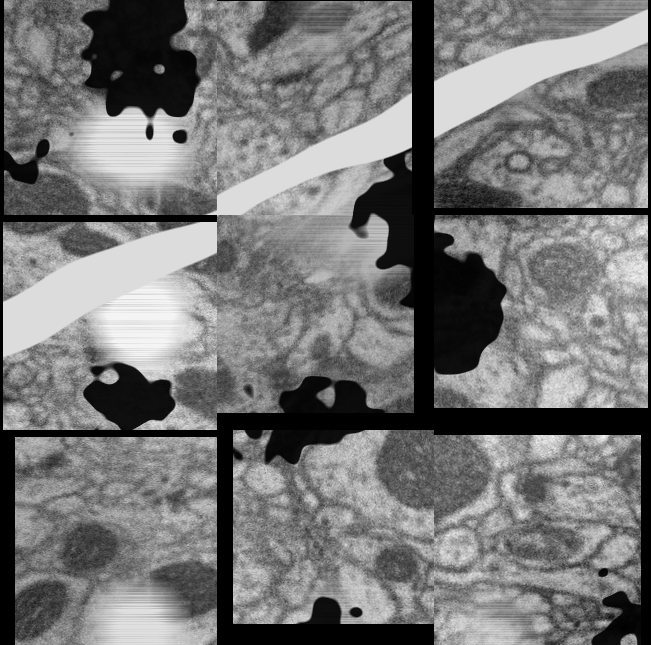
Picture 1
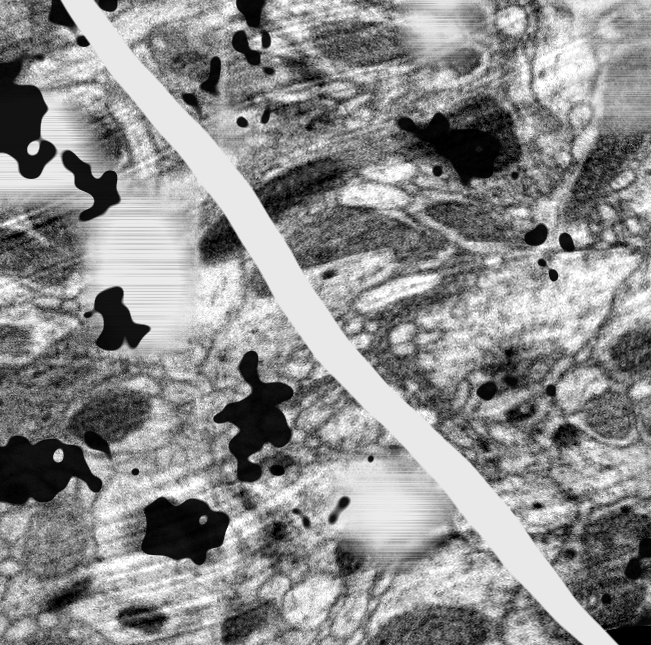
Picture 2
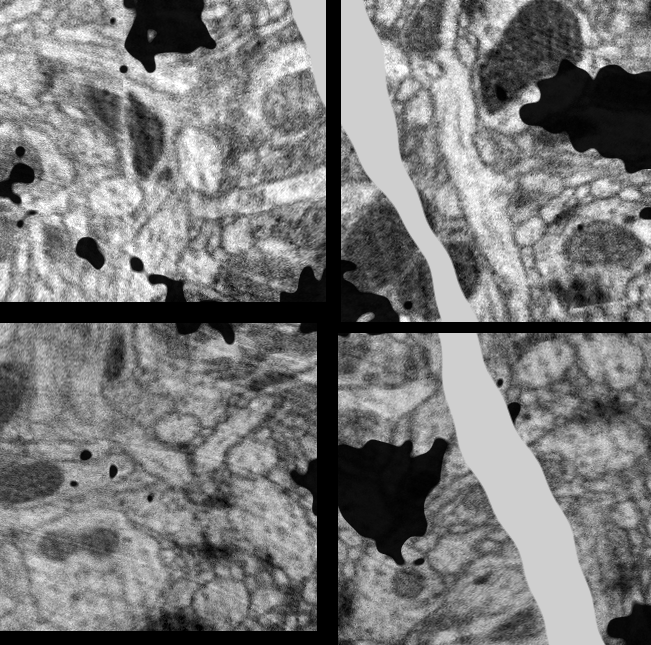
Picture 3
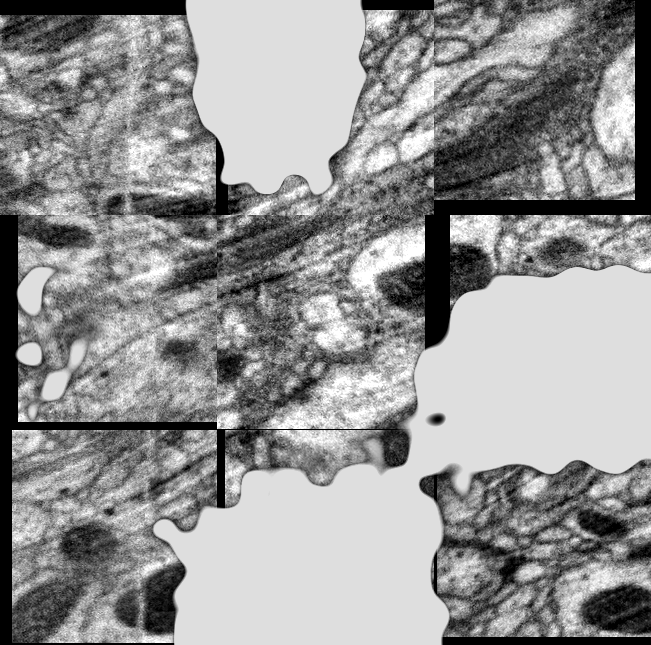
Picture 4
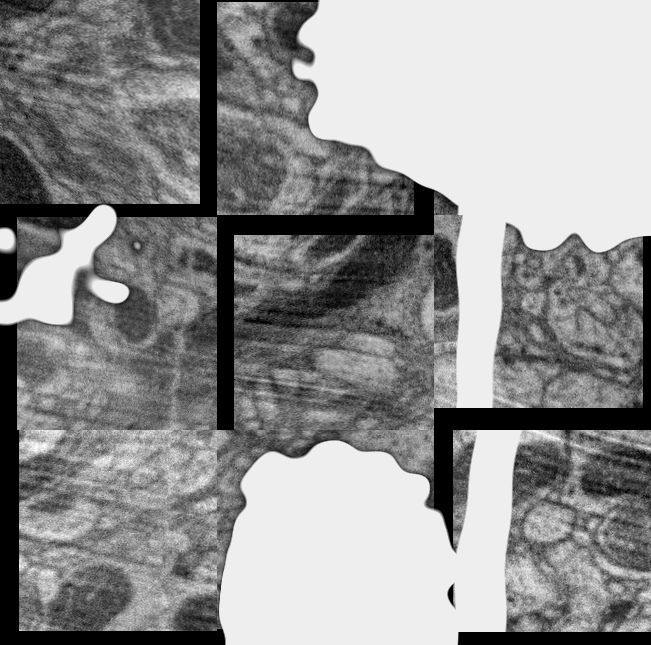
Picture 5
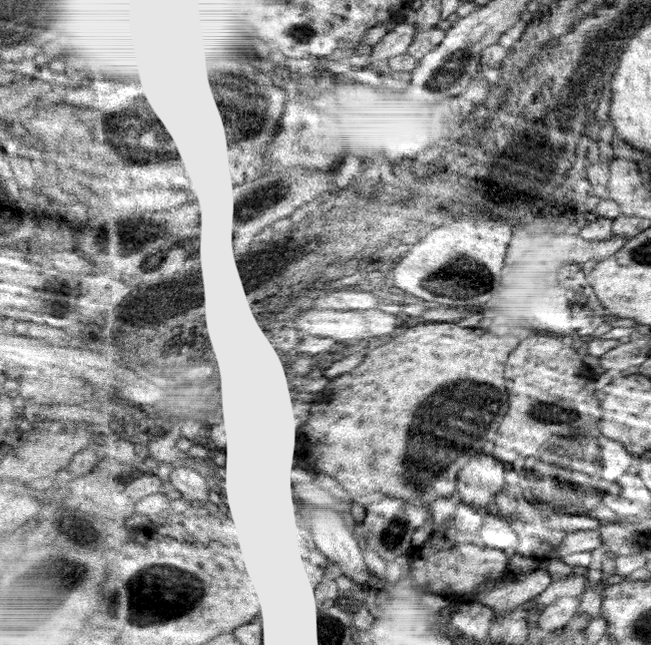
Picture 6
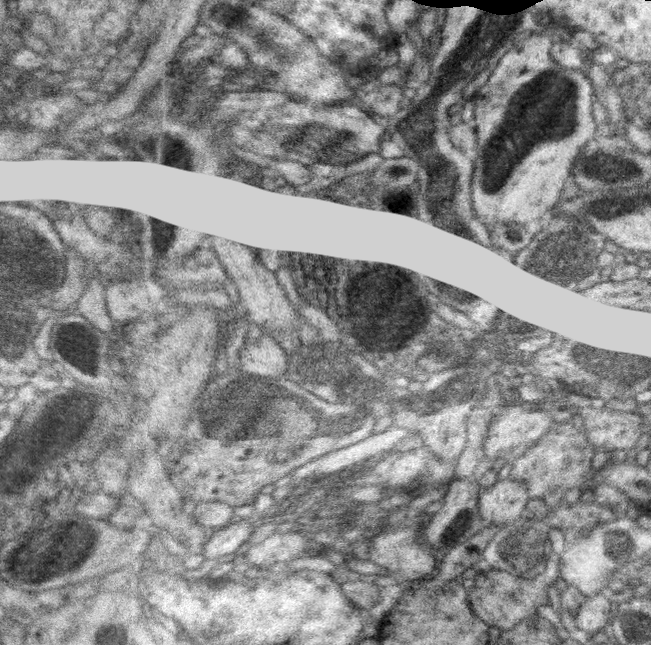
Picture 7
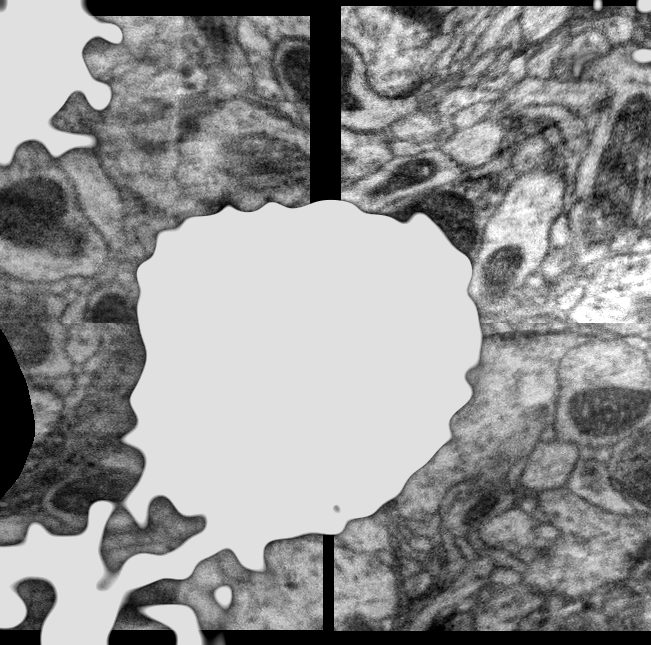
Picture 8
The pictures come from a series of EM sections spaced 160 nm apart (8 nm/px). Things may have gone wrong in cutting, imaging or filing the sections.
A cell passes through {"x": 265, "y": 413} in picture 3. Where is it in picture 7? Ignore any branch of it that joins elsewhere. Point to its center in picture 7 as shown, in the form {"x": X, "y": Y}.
{"x": 228, "y": 541}

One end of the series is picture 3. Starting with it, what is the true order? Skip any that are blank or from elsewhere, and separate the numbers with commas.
3, 7, 2, 8, 5, 6, 4, 1

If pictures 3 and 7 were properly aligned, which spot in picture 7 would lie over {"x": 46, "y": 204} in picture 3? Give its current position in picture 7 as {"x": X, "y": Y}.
{"x": 57, "y": 307}

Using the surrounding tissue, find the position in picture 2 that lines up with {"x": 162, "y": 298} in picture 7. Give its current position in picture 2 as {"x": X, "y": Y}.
{"x": 238, "y": 154}

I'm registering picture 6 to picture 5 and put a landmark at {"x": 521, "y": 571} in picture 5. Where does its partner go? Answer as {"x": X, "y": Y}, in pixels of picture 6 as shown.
{"x": 456, "y": 526}

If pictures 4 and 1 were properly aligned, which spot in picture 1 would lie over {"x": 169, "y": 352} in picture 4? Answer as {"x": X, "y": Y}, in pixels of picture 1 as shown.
{"x": 189, "y": 389}

